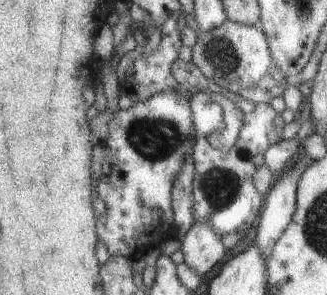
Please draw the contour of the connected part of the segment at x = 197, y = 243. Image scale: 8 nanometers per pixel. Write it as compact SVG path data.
M196 221L183 237L180 251L186 265L203 277L216 263L224 260L226 249L210 224Z

